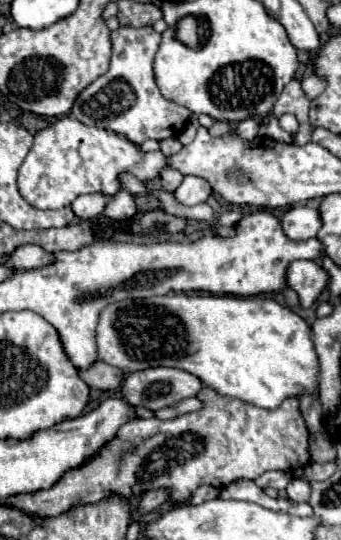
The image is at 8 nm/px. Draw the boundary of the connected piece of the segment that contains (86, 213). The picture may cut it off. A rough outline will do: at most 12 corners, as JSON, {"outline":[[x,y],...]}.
{"outline":[[79,195],[71,209],[81,219],[97,219],[113,195]]}

